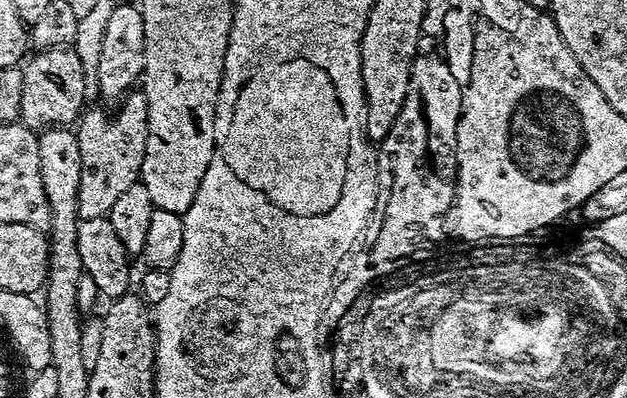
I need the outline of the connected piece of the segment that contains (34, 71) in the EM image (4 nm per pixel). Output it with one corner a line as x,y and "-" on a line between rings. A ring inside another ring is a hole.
74,47
44,48
36,51
22,65
21,110
19,120
32,130
71,126
84,111
89,76
83,73
83,60
-
32,59
32,60
31,60
-
31,60
31,61
30,61
-
28,63
28,64
27,64

